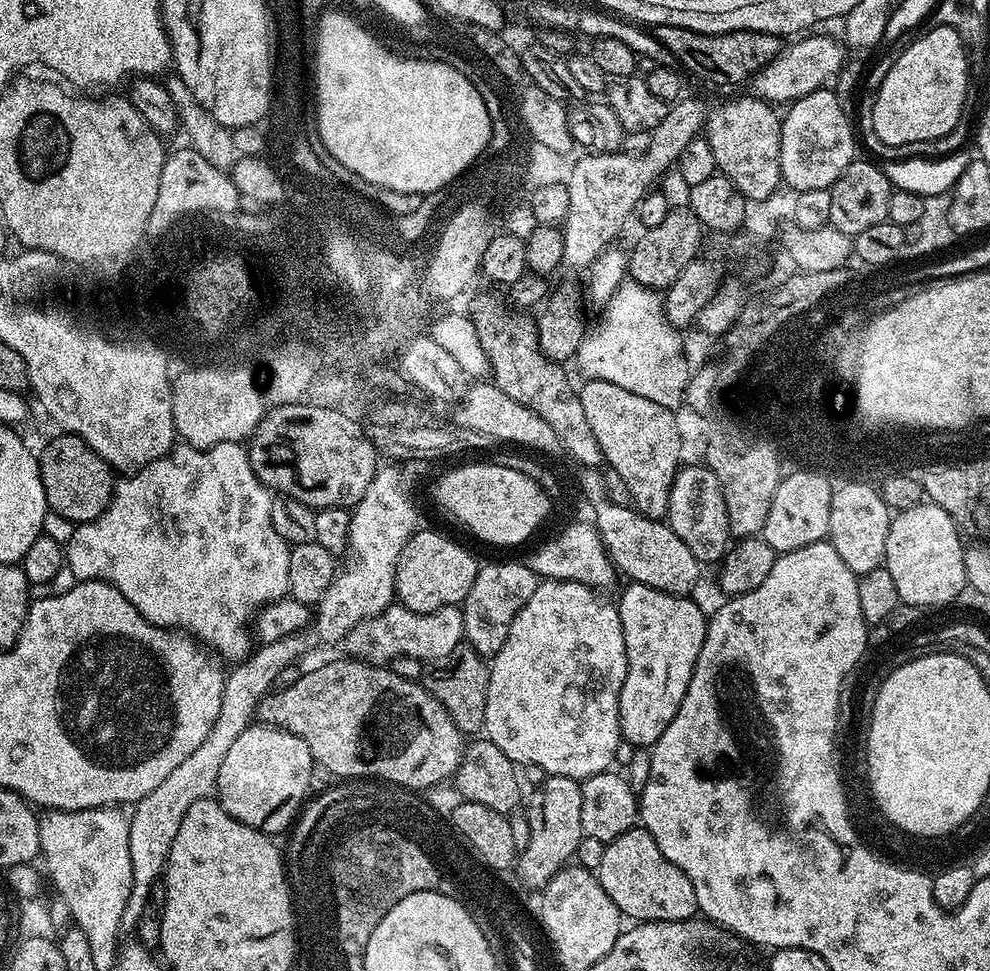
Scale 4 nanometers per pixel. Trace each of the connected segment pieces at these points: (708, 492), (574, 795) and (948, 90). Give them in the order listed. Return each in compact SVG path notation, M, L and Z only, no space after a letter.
M697 462L689 468L684 466L679 469L669 492L666 523L701 565L715 565L723 561L730 548L726 502L722 498L718 478L703 463Z
M545 775L543 777L544 781L540 784L540 789L537 790L536 793L533 794L532 797L527 797L526 800L526 808L528 804L528 809L526 809L526 815L528 818L528 825L530 826L530 842L522 851L519 853L518 856L518 869L520 868L520 876L523 883L529 887L536 887L538 884L548 884L551 880L554 880L555 877L560 873L561 868L565 867L575 857L576 851L578 850L578 842L580 839L585 836L584 831L582 830L582 790L580 789L581 781L578 780L571 780L570 778L566 778L565 776L549 776Z
M932 26L932 29L925 36L918 37L908 49L905 47L901 51L900 57L894 62L894 66L890 66L890 74L886 74L886 82L882 82L882 86L875 89L876 100L871 101L874 130L882 142L886 142L890 146L902 146L906 142L926 142L926 138L942 138L942 134L950 134L950 130L954 130L954 126L961 123L963 116L960 115L964 112L964 99L968 96L968 56L964 53L964 44L965 41L953 28Z

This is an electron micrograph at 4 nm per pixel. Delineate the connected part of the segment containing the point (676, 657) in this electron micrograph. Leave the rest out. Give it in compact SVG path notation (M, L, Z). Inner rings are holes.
M633 582L625 583L624 593L618 599L622 634L626 642L626 682L622 682L620 691L620 734L636 748L648 748L656 744L658 738L670 726L674 714L678 714L678 706L682 706L682 698L690 686L690 678L694 674L694 666L698 662L698 654L702 650L704 635L708 629L706 612L699 608L687 595L675 596L664 593L660 589Z

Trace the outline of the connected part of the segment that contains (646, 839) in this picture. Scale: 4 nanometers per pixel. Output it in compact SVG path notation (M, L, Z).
M643 826L631 828L604 846L598 879L614 906L618 906L625 917L633 916L633 921L688 922L695 917L692 915L697 915L696 895L690 878L686 878L686 874L682 874L682 870L658 850L658 842L654 842Z

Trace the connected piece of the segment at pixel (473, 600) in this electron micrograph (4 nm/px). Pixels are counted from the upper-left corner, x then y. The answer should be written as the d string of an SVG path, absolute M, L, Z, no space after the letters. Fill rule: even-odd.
M504 560L501 564L481 563L476 569L474 586L470 586L470 594L466 594L462 605L464 613L464 640L467 647L485 658L491 658L506 646L506 634L510 634L510 626L514 626L514 618L518 618L518 610L530 602L530 594L534 594L538 577L527 563L515 564L512 560Z

